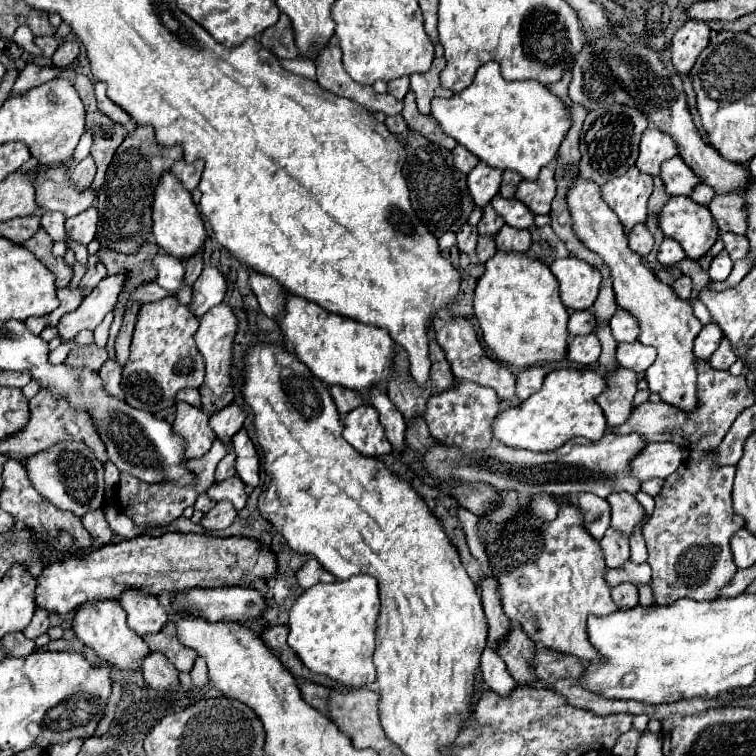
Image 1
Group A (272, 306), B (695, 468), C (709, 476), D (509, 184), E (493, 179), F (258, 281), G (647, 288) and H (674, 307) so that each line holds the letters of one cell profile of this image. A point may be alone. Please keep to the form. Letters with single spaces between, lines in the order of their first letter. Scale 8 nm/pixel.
A F
B C
D
E
G H

